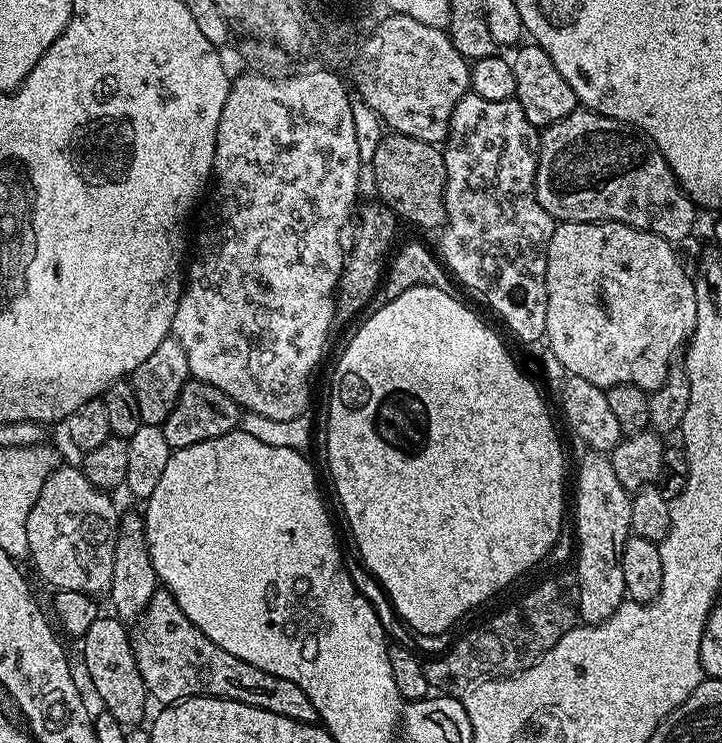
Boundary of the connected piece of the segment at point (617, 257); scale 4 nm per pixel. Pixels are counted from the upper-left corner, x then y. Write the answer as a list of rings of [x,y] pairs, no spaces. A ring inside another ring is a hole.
[[[560,222],[553,227],[552,237],[548,243],[548,261],[546,262],[546,335],[550,347],[554,354],[558,356],[558,361],[568,372],[569,376],[586,378],[586,382],[594,382],[594,386],[605,390],[618,386],[619,384],[629,384],[638,386],[647,393],[662,382],[666,382],[669,372],[673,371],[672,359],[676,356],[676,351],[683,349],[687,345],[694,326],[696,325],[696,315],[698,314],[698,302],[696,301],[696,285],[693,277],[688,276],[686,269],[680,265],[680,260],[676,257],[673,241],[663,240],[658,234],[645,232],[642,228],[632,228],[629,224],[617,224],[615,222],[593,222],[590,224],[578,224],[575,222]]]

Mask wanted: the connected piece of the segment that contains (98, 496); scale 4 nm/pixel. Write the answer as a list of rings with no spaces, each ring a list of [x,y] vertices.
[[[61,466],[55,472],[50,474],[50,478],[46,482],[46,486],[42,488],[42,494],[38,496],[38,502],[34,504],[34,510],[30,510],[30,518],[26,524],[26,538],[28,539],[28,556],[32,564],[36,567],[36,572],[48,584],[53,584],[53,589],[62,592],[85,592],[93,598],[103,597],[110,590],[112,579],[114,578],[114,550],[116,549],[116,533],[120,527],[120,516],[116,512],[116,504],[111,500],[109,493],[102,488],[96,488],[90,482],[90,478],[86,478],[86,474],[79,467],[67,468]]]

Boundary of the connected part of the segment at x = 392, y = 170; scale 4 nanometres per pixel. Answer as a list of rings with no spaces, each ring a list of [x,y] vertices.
[[[388,134],[383,137],[380,145],[374,150],[374,158],[370,163],[372,176],[376,179],[376,192],[379,203],[385,204],[396,212],[401,221],[409,220],[420,228],[439,229],[446,217],[444,214],[444,183],[446,182],[446,166],[443,151],[435,144],[427,144],[418,138]]]

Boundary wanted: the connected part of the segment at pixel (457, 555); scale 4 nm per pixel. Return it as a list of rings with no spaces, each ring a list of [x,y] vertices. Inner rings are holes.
[[[408,292],[405,296],[394,298],[394,302],[384,304],[382,310],[368,312],[359,321],[360,329],[348,340],[348,345],[344,348],[344,353],[340,356],[340,361],[336,364],[336,373],[332,376],[332,397],[328,400],[328,472],[332,475],[332,484],[336,487],[336,496],[340,499],[340,508],[344,511],[344,516],[348,519],[348,528],[352,531],[352,540],[356,543],[356,548],[360,551],[360,556],[364,559],[364,564],[376,575],[378,583],[384,587],[384,592],[388,595],[390,603],[396,607],[396,612],[413,628],[416,632],[421,632],[424,636],[436,636],[439,632],[447,630],[451,624],[456,624],[471,608],[476,608],[479,604],[487,602],[491,596],[496,596],[507,584],[512,584],[523,572],[528,572],[532,567],[539,565],[544,557],[554,546],[558,538],[560,529],[565,527],[564,520],[564,452],[560,449],[560,440],[556,437],[556,428],[552,425],[552,416],[548,413],[548,408],[544,405],[544,400],[540,397],[540,392],[536,389],[536,384],[523,372],[516,368],[516,360],[511,356],[511,351],[500,352],[494,339],[490,338],[487,330],[480,329],[480,324],[472,321],[472,316],[464,313],[465,308],[460,308],[456,300],[440,300],[440,292],[422,292],[414,294]]]

